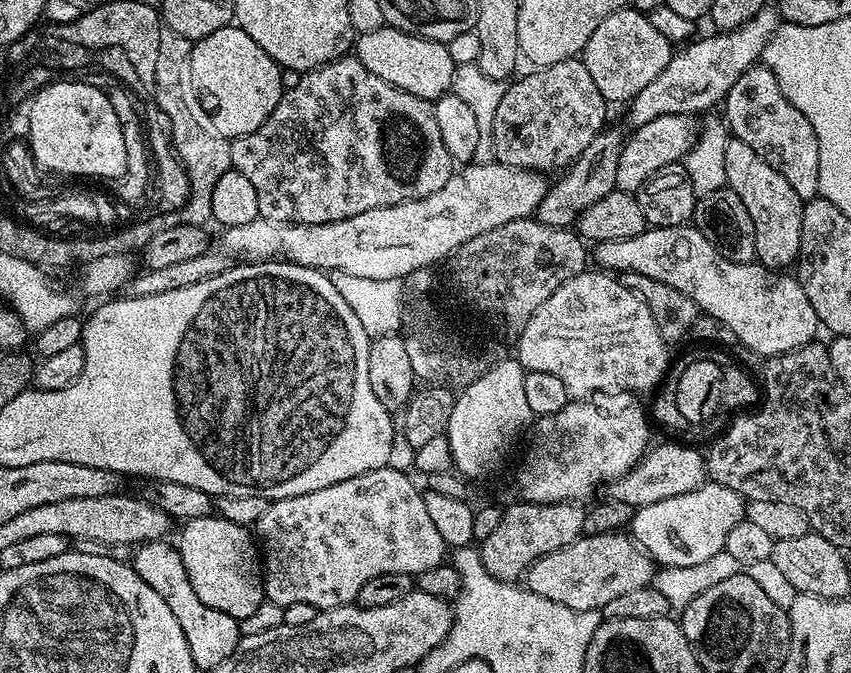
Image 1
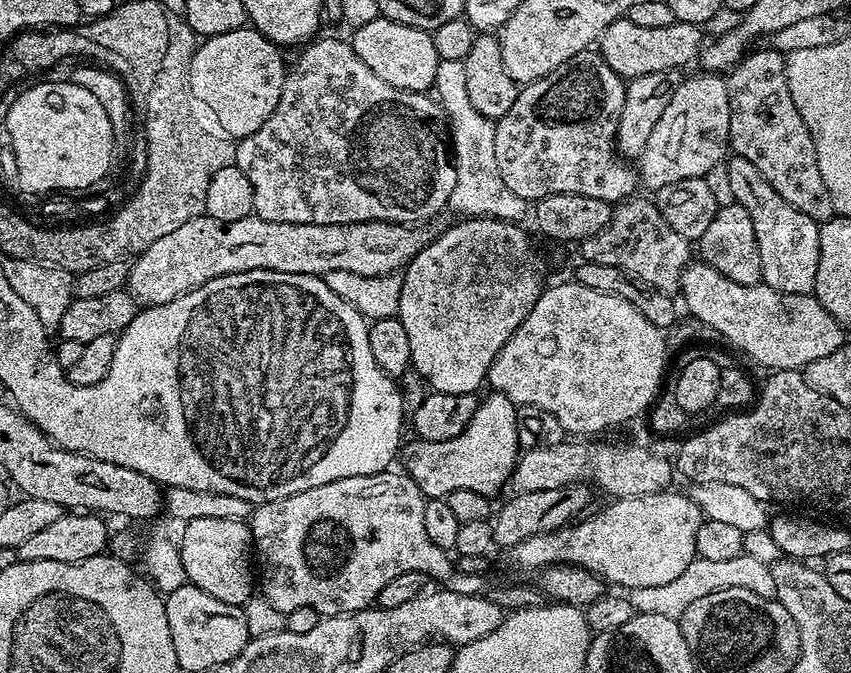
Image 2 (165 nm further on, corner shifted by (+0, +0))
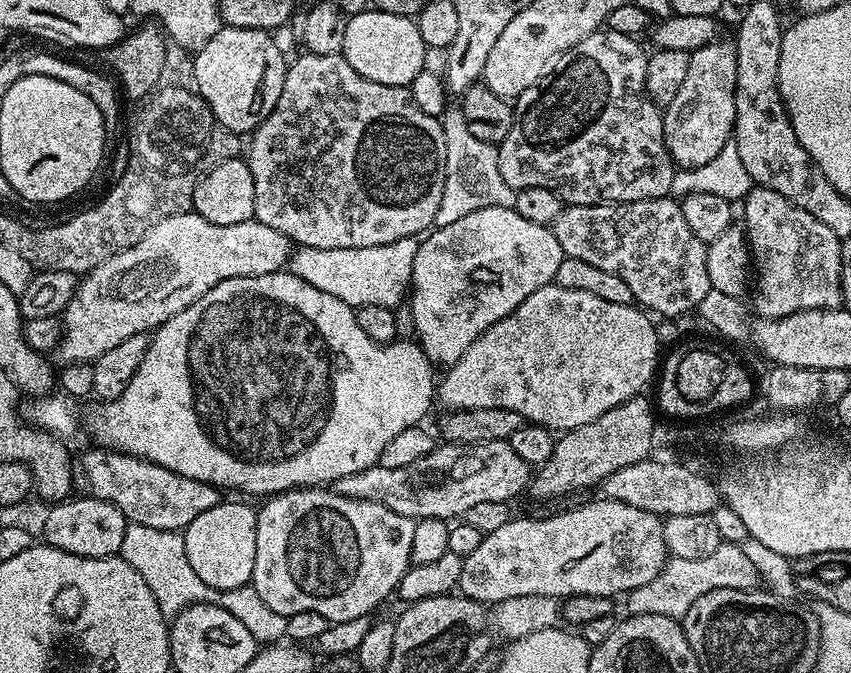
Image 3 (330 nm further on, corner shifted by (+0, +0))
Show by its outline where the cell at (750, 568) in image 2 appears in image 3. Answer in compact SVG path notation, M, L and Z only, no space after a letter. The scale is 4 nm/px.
M722 542L714 554L706 558L670 558L646 582L646 586L638 586L633 592L627 593L627 611L633 616L642 614L662 614L671 620L683 621L686 610L702 598L702 594L710 594L714 590L729 588L730 590L746 590L755 592L761 587L762 581L758 569L750 563L750 557L739 543Z

